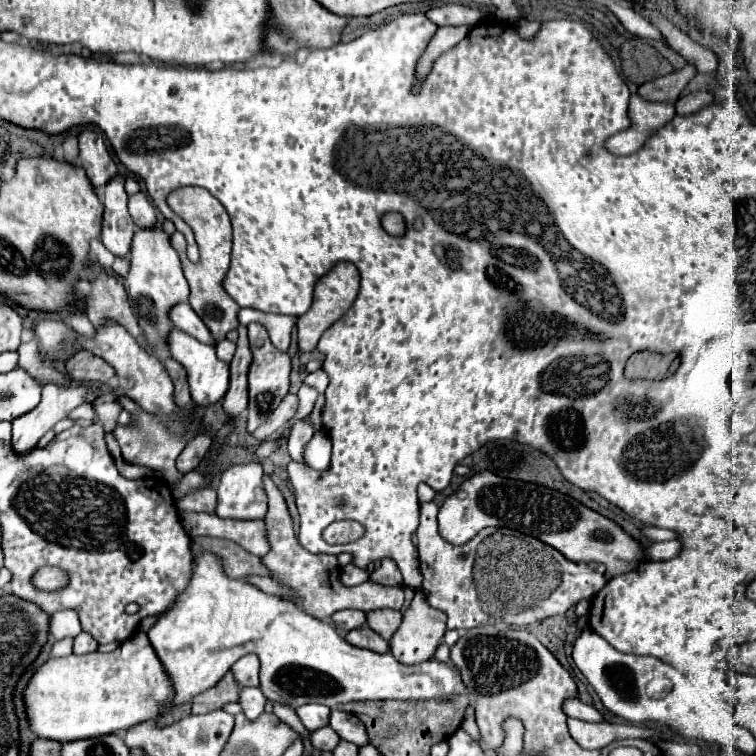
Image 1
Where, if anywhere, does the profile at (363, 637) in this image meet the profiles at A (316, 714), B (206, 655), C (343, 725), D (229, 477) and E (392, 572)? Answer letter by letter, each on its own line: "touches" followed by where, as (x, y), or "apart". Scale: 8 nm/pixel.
A: apart
B: touches (364, 648)
C: apart
D: apart
E: apart

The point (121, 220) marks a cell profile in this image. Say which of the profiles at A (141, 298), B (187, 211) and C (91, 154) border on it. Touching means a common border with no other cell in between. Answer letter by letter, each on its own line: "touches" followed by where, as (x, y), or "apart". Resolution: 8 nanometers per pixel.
A: touches (131, 242)
B: apart
C: touches (107, 183)

